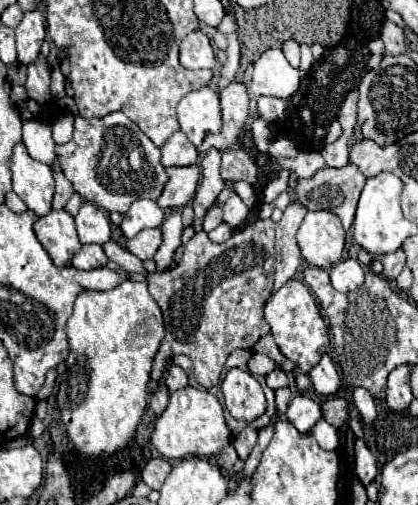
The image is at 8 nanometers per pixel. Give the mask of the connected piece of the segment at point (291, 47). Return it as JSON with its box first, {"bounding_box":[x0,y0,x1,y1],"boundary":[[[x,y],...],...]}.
{"bounding_box":[283,41,299,69],"boundary":[[[285,41],[285,45],[283,45],[283,53],[285,53],[285,57],[287,57],[287,61],[295,67],[295,69],[299,69],[299,45],[295,43],[295,41]]]}

